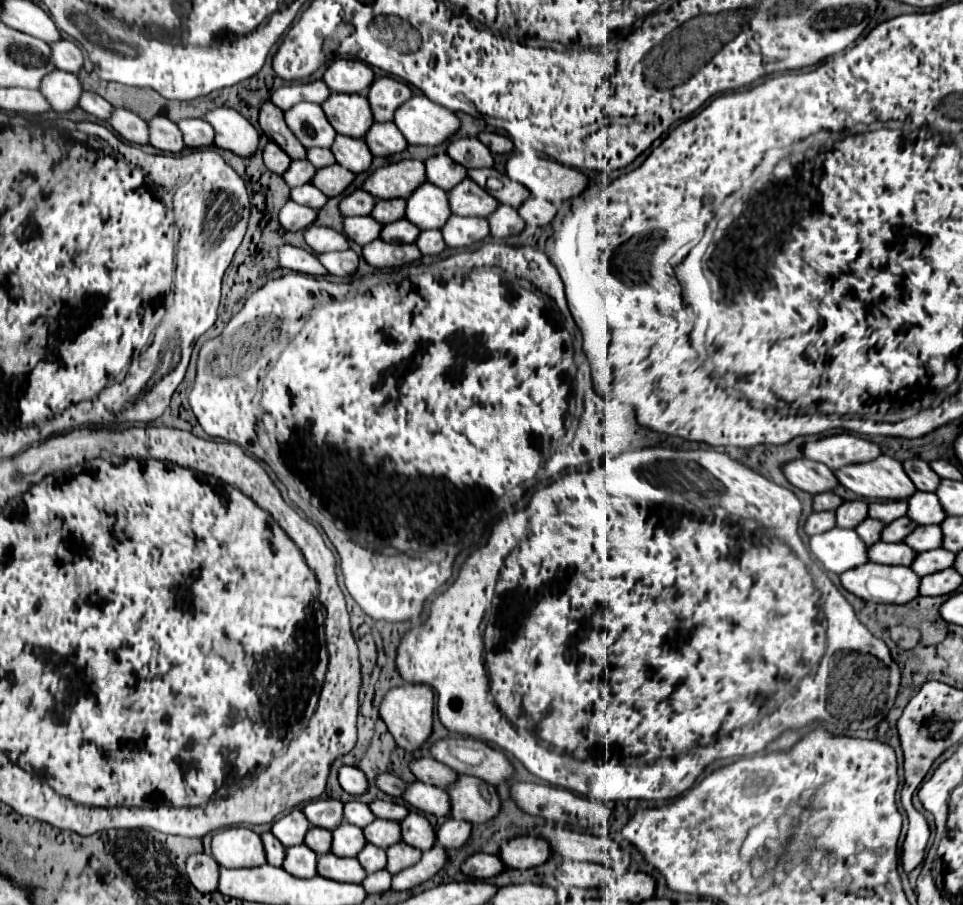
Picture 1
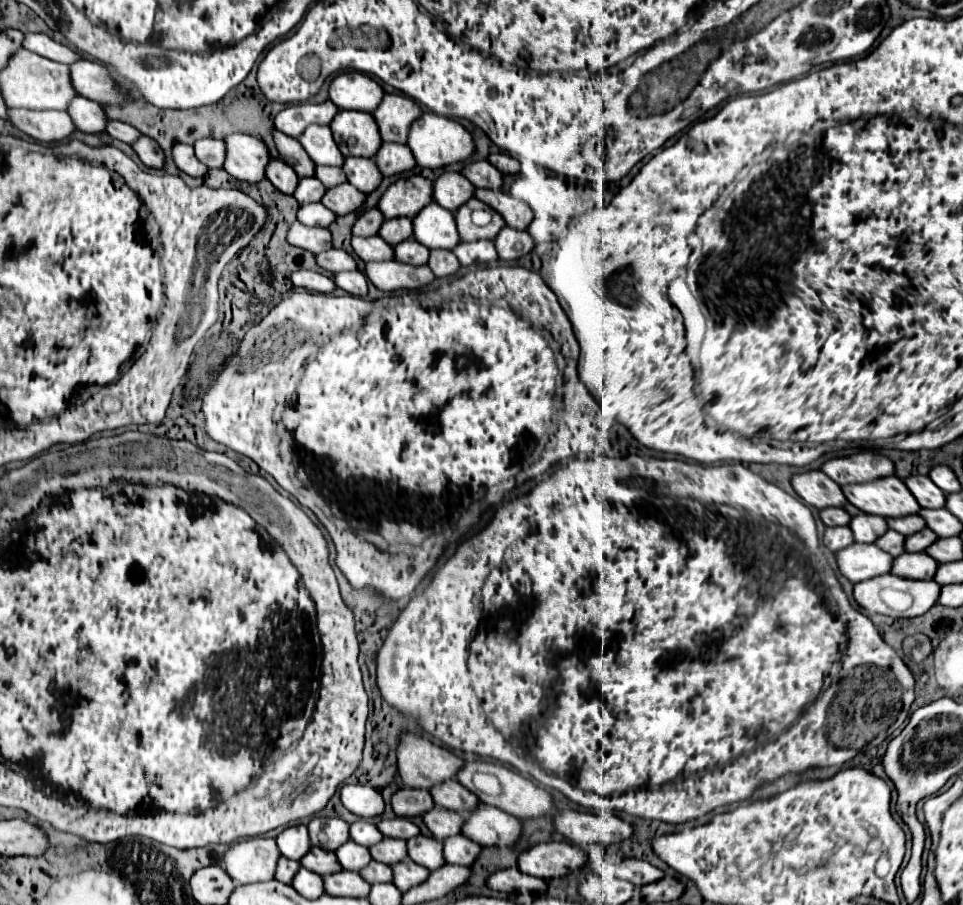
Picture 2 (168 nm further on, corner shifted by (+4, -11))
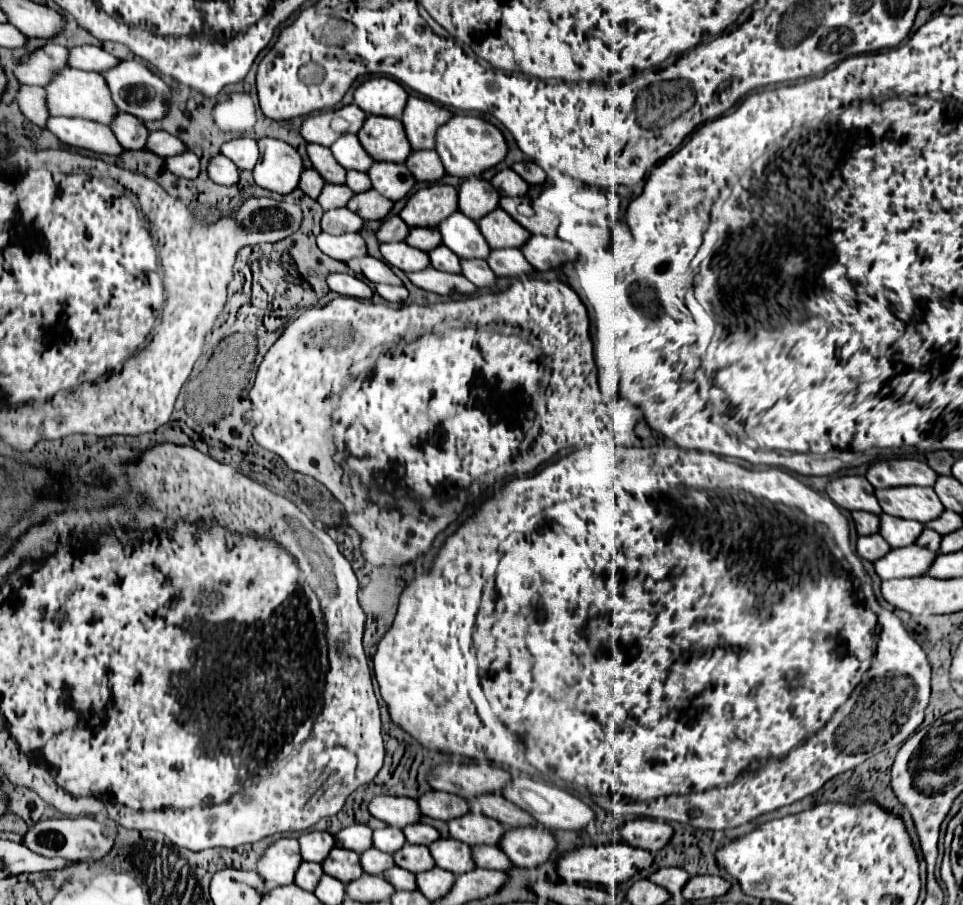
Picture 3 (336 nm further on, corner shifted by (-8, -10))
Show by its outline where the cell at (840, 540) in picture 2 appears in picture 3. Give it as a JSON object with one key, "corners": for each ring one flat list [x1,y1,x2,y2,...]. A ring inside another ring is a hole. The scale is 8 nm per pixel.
{"corners":[[870,534,870,536,858,536,856,540,856,552,858,556,874,562,878,560,884,552,888,552,888,542,884,542,884,538,880,534]]}

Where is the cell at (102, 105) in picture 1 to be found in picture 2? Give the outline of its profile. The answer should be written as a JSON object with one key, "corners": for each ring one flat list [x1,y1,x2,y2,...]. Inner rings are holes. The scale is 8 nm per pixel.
{"corners":[[110,121,108,123,108,133,114,139,120,139,120,141,124,141,128,145,132,145,132,141,138,141,138,137,140,137,140,131,136,131,132,125,118,123,118,121]]}

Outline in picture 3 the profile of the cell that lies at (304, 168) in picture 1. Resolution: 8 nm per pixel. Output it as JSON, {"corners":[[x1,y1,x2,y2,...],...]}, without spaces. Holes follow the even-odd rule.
{"corners":[[326,182,320,196,318,196,318,204,324,210,332,210,332,208,342,208,348,204,348,200,354,196,354,192,344,186,344,184,330,184]]}

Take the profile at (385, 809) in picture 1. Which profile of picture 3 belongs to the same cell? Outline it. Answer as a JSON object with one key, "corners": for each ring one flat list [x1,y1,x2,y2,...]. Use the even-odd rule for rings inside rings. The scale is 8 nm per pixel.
{"corners":[[422,822,404,826,402,832,404,832,404,836,406,836,406,840,408,840,410,844,424,844,424,846,428,846,428,844,432,844,434,840,440,838,438,832,436,832,436,828,432,828,430,824,422,824]]}

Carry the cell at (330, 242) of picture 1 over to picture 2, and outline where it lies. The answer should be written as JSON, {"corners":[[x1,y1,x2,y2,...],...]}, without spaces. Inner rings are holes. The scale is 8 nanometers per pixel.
{"corners":[[330,249,320,255,316,255,316,261,320,267,324,267,330,273,340,273,340,271,356,271,358,265,352,255,348,255,342,249]]}

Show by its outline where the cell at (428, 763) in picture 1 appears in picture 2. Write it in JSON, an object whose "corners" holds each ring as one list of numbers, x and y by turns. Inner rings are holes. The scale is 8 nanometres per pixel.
{"corners":[[454,779,432,787,430,793,436,805,450,811,458,811,458,813,470,813,472,809,476,809,476,805,480,805,480,799]]}

